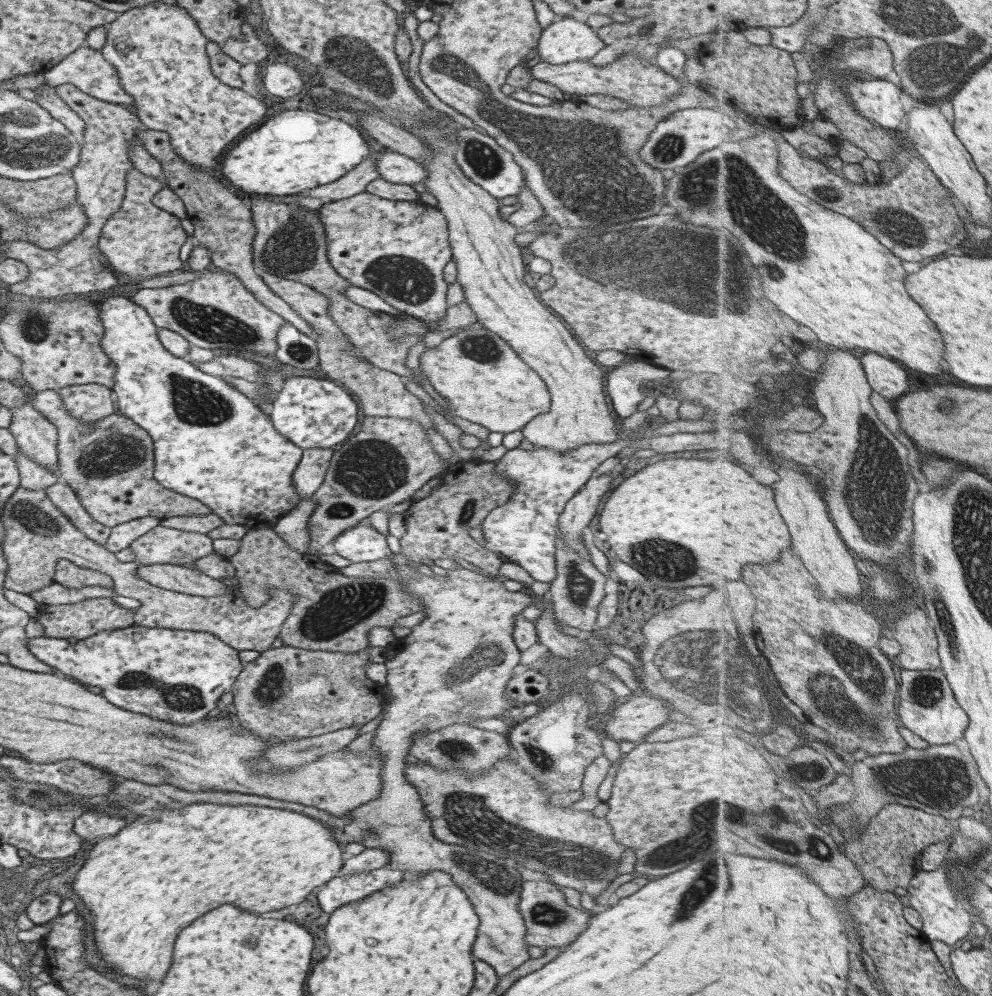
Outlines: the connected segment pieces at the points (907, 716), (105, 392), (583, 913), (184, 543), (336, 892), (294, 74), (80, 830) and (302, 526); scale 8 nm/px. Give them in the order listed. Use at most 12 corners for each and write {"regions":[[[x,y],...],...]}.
{"regions":[[[902,669],[903,724],[930,744],[972,720],[942,669]],[[95,383],[59,390],[71,418],[87,424],[117,412],[111,389]],[[523,881],[527,945],[567,946],[591,918],[557,885]],[[157,525],[133,540],[137,567],[190,566],[212,553],[207,535]],[[386,866],[339,873],[316,890],[326,918],[336,908],[399,882]],[[262,64],[267,94],[295,98],[303,81],[287,64]],[[85,810],[73,832],[83,842],[115,836],[125,819]],[[303,497],[271,526],[296,555],[307,551],[316,502]]]}

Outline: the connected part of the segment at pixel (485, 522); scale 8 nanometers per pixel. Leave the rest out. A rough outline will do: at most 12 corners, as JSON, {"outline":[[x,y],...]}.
{"outline":[[623,443],[507,450],[514,482],[480,522],[482,548],[533,580],[556,574],[564,504]]}

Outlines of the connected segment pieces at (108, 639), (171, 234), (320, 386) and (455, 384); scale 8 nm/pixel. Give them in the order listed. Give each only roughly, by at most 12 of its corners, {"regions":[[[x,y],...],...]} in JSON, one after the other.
{"regions":[[[208,632],[42,635],[37,660],[113,706],[191,724],[232,691]],[[134,168],[98,249],[142,279],[185,268],[188,235],[152,204],[161,179]],[[287,377],[268,415],[299,448],[337,448],[358,404],[331,379]],[[487,329],[419,355],[450,412],[489,432],[547,412],[541,377]]]}

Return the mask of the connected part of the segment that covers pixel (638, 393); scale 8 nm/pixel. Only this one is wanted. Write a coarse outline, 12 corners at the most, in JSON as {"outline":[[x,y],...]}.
{"outline":[[642,361],[608,370],[605,392],[621,418],[669,384],[671,372]]}

